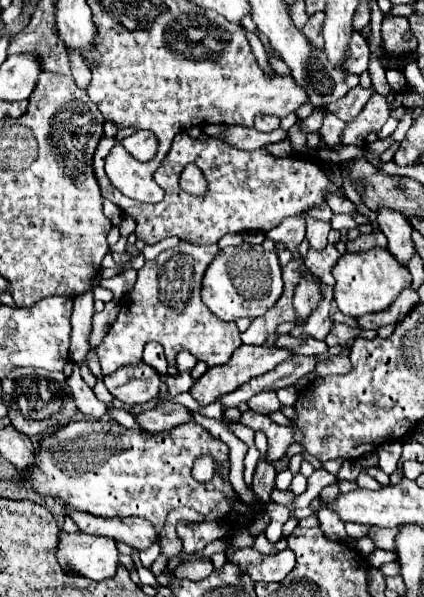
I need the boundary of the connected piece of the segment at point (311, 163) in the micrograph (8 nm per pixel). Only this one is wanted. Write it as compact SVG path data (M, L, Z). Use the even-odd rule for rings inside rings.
M178 133L172 141L172 149L168 151L168 155L154 173L156 183L164 189L164 199L156 205L132 201L130 197L124 197L120 191L116 191L104 173L104 161L110 149L114 147L114 141L116 139L102 137L94 155L94 173L100 183L100 191L104 193L104 199L110 199L124 213L132 215L138 221L136 237L142 239L146 245L154 245L166 237L178 237L180 241L192 245L214 245L226 233L244 233L244 231L268 233L270 229L278 227L286 217L302 215L310 207L326 205L328 193L344 197L336 181L312 157L304 155L274 157L264 147L254 151L240 151L228 147L216 137L200 141L200 139L190 139L186 133ZM188 163L196 163L206 175L208 179L206 197L196 199L186 191L180 191L178 177Z

